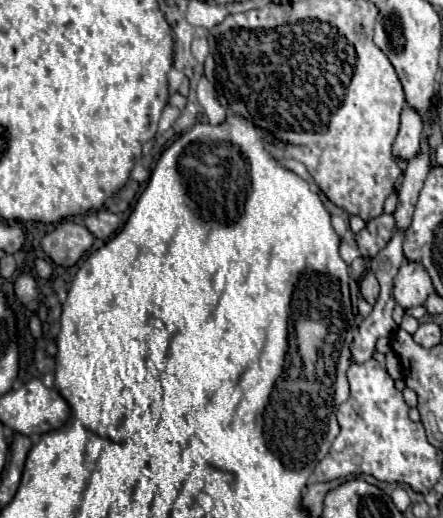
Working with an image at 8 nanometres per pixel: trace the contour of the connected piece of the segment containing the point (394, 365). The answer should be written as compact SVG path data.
M390 351L386 354L386 368L395 381L402 376L402 366L394 351Z

